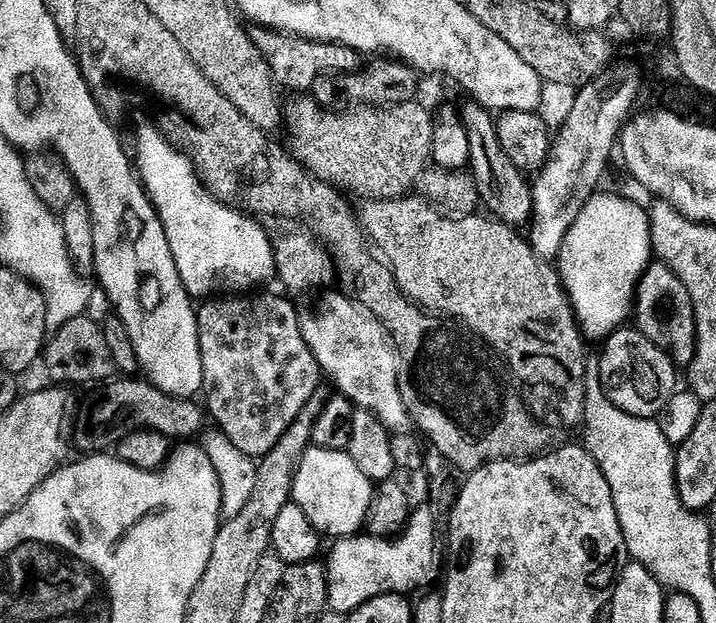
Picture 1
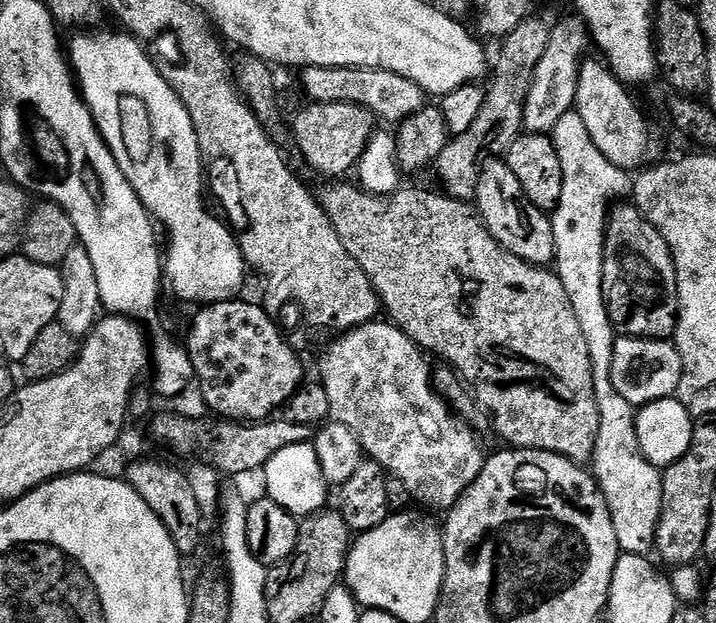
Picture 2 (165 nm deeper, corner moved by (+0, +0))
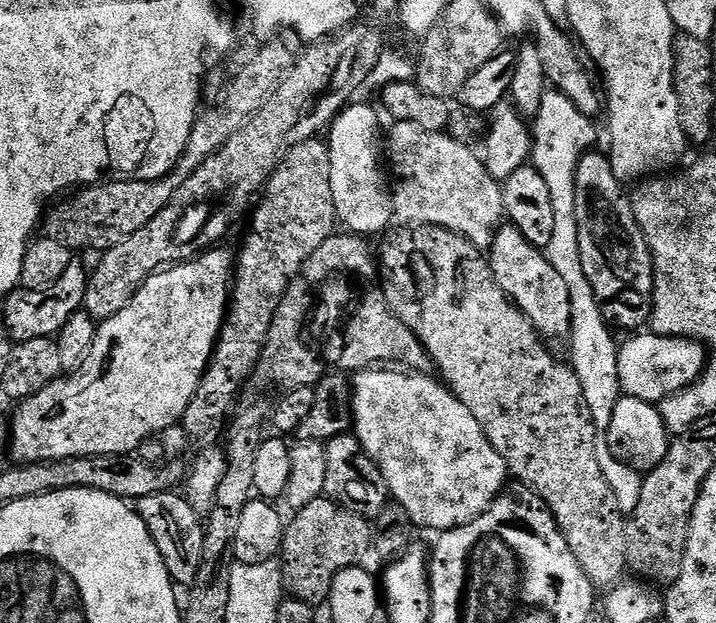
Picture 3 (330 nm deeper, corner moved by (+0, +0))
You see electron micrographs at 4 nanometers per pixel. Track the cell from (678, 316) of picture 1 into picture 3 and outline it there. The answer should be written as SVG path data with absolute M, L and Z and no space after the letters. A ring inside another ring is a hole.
M593 150L584 153L583 158L578 162L578 170L576 171L576 221L578 222L578 244L579 250L582 254L582 266L586 278L590 282L590 286L596 295L596 301L600 303L600 309L604 311L604 319L608 321L609 325L620 328L636 328L632 330L640 330L643 324L647 325L652 319L652 291L656 285L656 274L652 271L652 251L646 242L646 234L642 230L642 226L638 226L638 218L632 209L632 201L629 193L624 193L625 185L617 178L612 169L612 161L607 155L604 156L600 150Z

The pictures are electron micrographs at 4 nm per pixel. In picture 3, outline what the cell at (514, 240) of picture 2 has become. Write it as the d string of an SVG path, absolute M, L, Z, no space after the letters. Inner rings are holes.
M508 222L496 231L490 247L490 263L494 278L513 304L530 318L541 337L564 336L572 331L572 303L566 278L548 261L541 249L535 248L515 224Z

